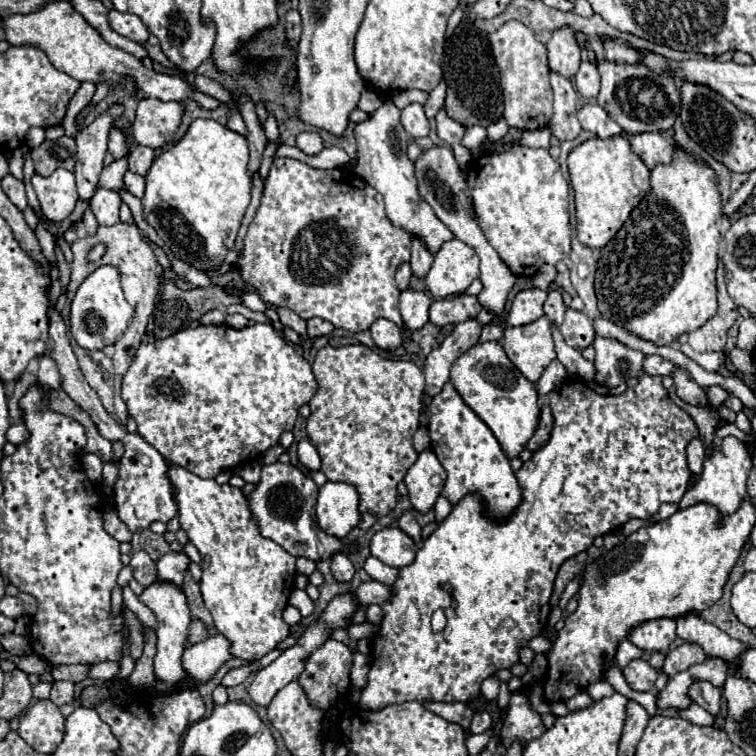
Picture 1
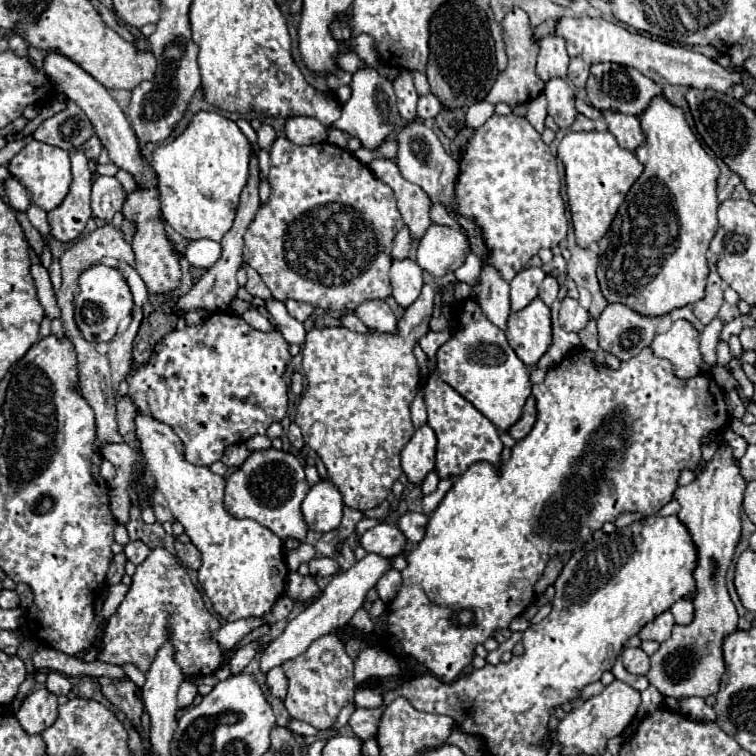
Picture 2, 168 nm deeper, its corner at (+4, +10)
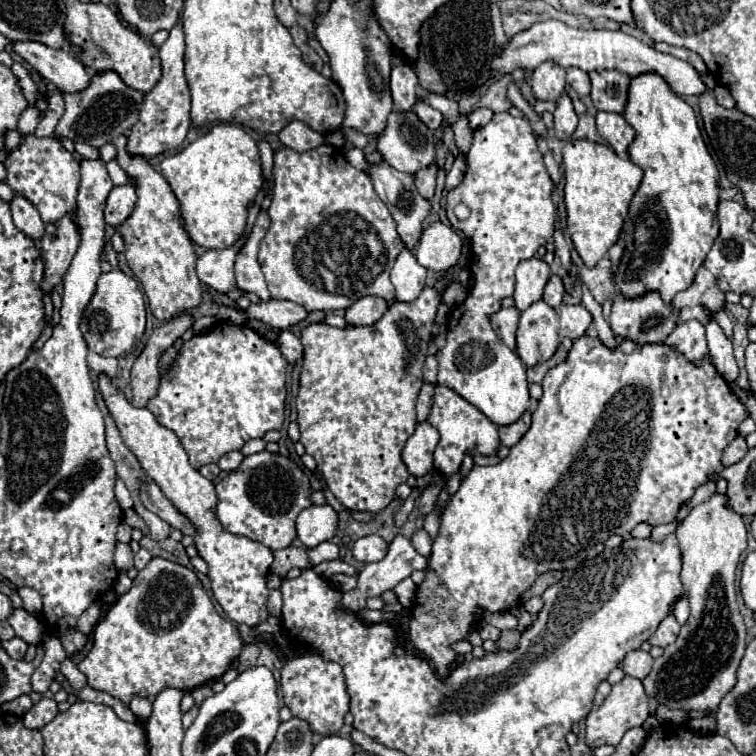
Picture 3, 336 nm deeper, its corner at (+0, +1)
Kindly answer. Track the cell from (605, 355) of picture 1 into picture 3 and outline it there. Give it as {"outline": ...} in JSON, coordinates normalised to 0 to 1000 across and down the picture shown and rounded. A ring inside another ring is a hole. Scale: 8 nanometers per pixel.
{"outline":[[[861,388],[861,390],[851,390],[851,396],[824,396],[816,393],[808,409],[808,419],[806,419],[806,430],[808,438],[816,448],[832,448],[843,456],[858,456],[858,454],[877,454],[877,448],[882,448],[882,443],[893,435],[896,425],[896,414],[880,403],[872,390]]]}

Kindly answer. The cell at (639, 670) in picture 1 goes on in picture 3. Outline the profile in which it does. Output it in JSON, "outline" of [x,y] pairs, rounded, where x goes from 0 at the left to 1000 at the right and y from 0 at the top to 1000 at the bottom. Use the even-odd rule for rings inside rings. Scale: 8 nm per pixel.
{"outline":[[[848,858],[829,864],[827,872],[821,874],[821,885],[827,888],[827,893],[840,896],[845,901],[851,901],[858,893],[861,882],[864,882],[864,869]]]}

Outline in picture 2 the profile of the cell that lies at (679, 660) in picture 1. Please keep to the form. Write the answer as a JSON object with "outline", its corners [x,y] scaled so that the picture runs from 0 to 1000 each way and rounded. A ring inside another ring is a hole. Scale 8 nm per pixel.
{"outline":[[[951,593],[946,606],[933,614],[927,630],[914,640],[898,643],[893,659],[901,667],[896,685],[906,693],[914,714],[922,725],[922,749],[917,765],[922,780],[917,788],[919,817],[909,828],[893,825],[885,847],[861,868],[861,886],[856,889],[858,905],[864,905],[877,921],[890,923],[935,923],[951,915],[951,902],[959,889],[956,844],[975,833],[975,807],[964,791],[959,762],[970,741],[972,722],[980,714],[980,667],[983,667],[985,635],[978,627],[978,611],[970,608],[967,593]]]}

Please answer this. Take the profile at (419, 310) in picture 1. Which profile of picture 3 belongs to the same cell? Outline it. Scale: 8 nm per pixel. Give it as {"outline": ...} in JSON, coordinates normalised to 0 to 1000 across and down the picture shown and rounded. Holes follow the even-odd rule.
{"outline":[[[533,329],[522,345],[522,353],[517,356],[517,374],[522,377],[525,398],[530,401],[549,398],[562,382],[562,366],[565,356],[552,348],[544,332]]]}

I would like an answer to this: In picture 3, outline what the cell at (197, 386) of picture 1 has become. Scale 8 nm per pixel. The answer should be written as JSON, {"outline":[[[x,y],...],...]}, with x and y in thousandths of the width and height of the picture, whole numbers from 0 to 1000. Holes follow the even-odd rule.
{"outline":[[[287,427],[279,438],[255,443],[242,454],[234,475],[213,499],[208,522],[197,528],[194,541],[216,565],[234,573],[250,602],[250,612],[258,620],[266,620],[274,612],[287,612],[298,599],[319,594],[329,581],[348,578],[358,567],[372,567],[377,554],[380,483],[382,480],[369,459],[340,443],[335,435],[324,430]]]}

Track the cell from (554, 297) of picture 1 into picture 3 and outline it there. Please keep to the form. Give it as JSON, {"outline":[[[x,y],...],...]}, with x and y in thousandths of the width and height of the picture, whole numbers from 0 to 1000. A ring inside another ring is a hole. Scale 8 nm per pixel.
{"outline":[[[731,364],[731,366],[724,372],[724,377],[721,377],[718,398],[721,398],[724,403],[729,403],[729,406],[739,406],[742,396],[745,396],[745,374],[742,374],[739,366]]]}

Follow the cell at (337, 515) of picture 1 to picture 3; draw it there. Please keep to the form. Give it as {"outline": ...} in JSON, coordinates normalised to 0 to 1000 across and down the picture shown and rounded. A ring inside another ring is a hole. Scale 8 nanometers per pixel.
{"outline":[[[435,665],[411,668],[393,684],[393,710],[401,721],[419,724],[425,716],[438,716],[446,708],[446,694],[448,681]]]}

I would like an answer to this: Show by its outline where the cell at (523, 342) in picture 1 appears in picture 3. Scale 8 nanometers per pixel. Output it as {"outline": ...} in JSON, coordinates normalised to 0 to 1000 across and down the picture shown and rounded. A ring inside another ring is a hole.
{"outline":[[[721,398],[689,414],[684,435],[684,470],[697,485],[729,475],[739,459],[739,419]]]}

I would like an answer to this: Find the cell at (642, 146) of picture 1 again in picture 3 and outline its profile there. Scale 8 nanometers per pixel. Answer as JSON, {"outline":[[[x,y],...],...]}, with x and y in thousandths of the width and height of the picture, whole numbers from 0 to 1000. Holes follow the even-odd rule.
{"outline":[[[792,147],[790,149],[790,173],[813,197],[813,202],[819,208],[829,205],[832,192],[840,184],[837,168],[821,152],[813,152],[813,149]]]}

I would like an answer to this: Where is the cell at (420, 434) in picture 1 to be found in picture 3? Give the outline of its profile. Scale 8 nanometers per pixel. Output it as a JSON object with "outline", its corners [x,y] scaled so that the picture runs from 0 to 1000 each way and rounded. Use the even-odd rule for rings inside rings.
{"outline":[[[562,507],[557,520],[554,520],[554,528],[552,528],[552,557],[560,560],[565,557],[565,549],[567,549],[567,541],[570,541],[570,533],[573,533],[573,517],[575,512]]]}

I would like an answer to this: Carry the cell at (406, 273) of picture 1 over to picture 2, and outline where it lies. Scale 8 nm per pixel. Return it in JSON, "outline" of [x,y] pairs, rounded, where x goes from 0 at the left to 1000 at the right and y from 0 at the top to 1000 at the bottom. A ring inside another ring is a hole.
{"outline":[[[533,299],[528,304],[528,310],[522,312],[522,325],[520,325],[520,341],[530,344],[530,341],[538,341],[541,339],[541,328],[544,328],[544,310],[538,304],[538,299]]]}

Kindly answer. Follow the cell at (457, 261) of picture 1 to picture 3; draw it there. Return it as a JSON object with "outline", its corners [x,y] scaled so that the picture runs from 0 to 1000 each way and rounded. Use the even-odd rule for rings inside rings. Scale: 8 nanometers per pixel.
{"outline":[[[578,292],[560,306],[549,340],[562,356],[594,358],[599,351],[604,351],[610,327],[610,313],[599,306],[599,300]]]}

